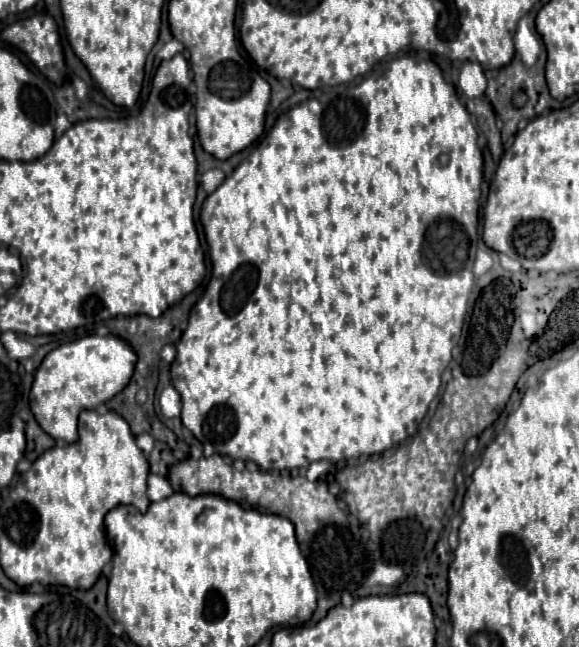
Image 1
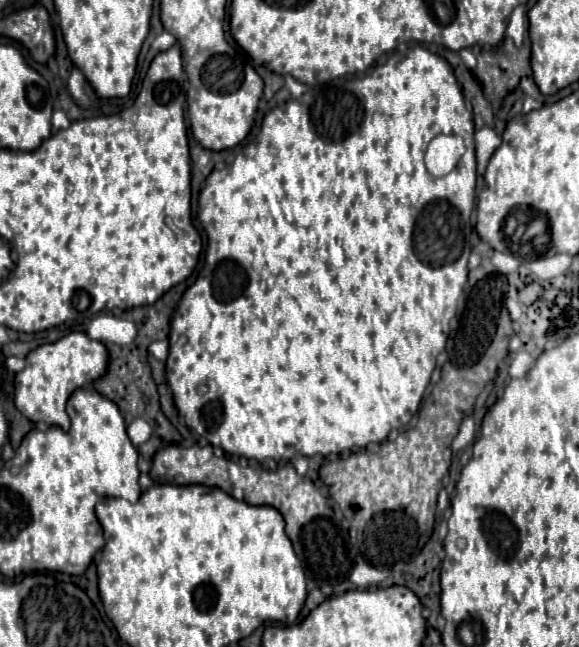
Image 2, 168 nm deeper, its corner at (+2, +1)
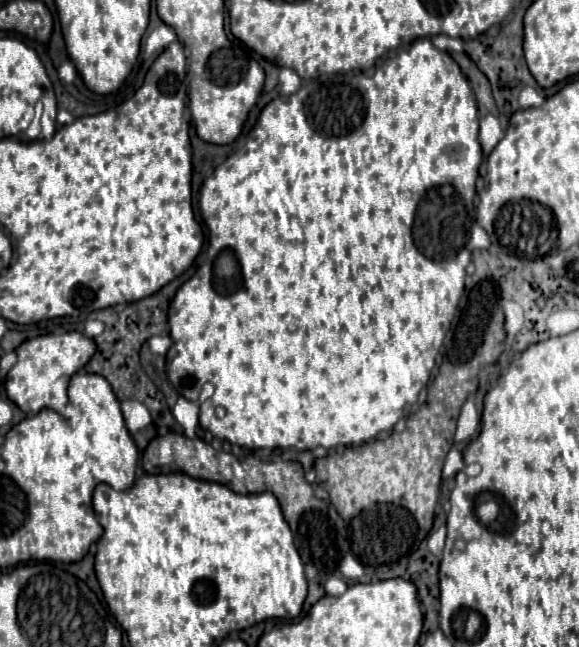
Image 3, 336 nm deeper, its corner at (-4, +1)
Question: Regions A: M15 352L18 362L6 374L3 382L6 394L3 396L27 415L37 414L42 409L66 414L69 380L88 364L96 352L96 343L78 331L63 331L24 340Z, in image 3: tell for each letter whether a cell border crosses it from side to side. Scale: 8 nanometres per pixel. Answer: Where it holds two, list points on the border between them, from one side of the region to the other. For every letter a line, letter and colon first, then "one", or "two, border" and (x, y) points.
A: one

